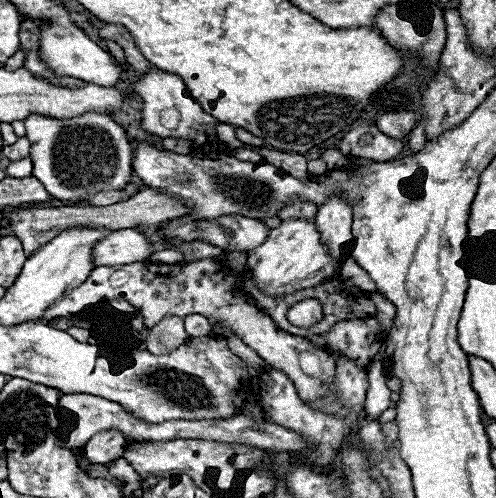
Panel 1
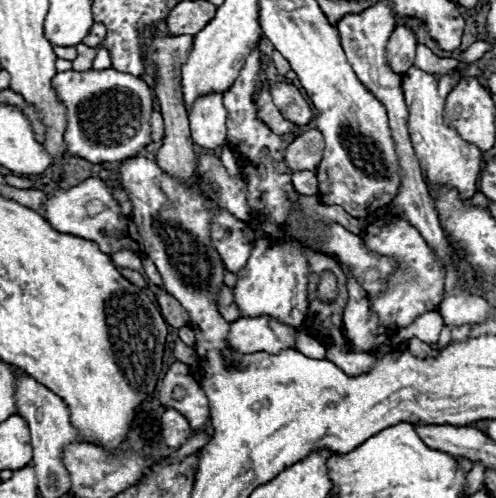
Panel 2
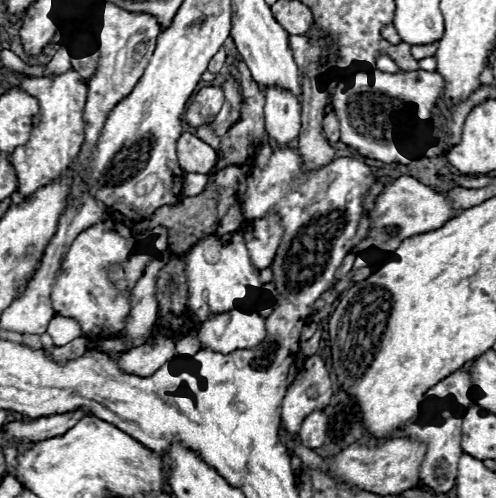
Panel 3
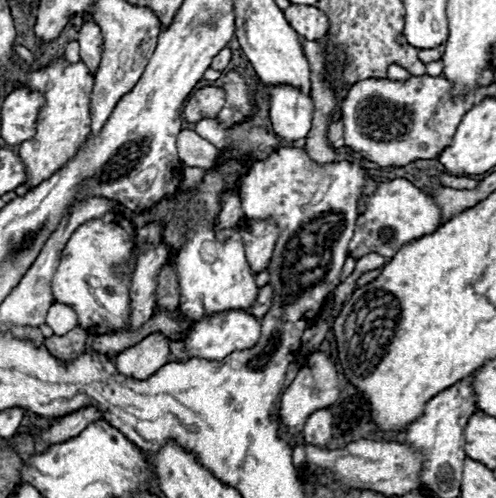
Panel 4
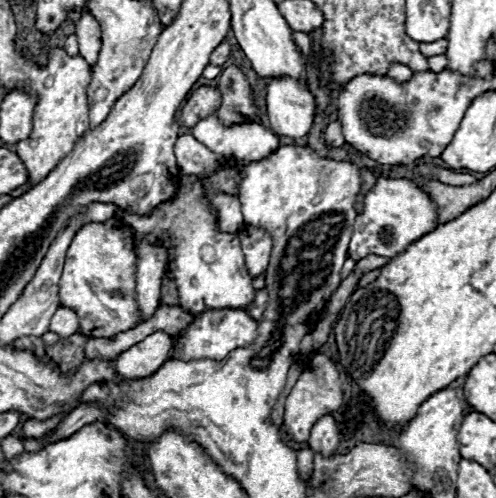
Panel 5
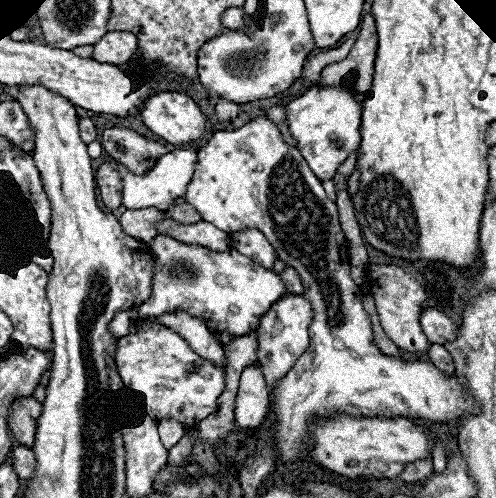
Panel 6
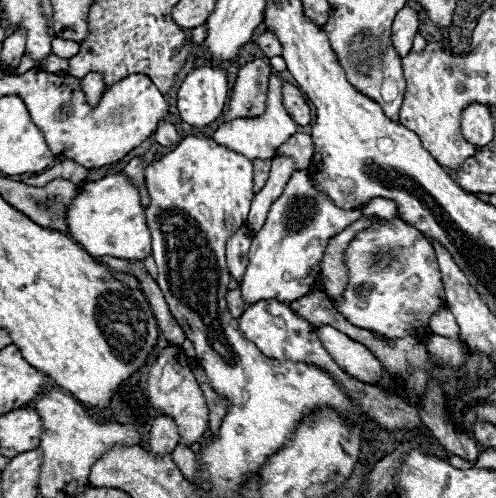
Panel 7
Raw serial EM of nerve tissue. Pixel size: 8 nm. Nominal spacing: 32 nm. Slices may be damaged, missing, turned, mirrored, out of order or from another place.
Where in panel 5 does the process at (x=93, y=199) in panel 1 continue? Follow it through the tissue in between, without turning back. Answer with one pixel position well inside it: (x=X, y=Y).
(x=333, y=135)

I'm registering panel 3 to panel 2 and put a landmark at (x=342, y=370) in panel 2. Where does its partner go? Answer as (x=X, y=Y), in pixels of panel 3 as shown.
(x=158, y=369)

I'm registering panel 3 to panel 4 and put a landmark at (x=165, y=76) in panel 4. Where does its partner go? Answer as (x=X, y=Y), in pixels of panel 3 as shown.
(x=166, y=79)

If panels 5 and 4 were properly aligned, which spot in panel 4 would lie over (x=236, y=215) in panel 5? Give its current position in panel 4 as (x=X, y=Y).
(x=237, y=210)

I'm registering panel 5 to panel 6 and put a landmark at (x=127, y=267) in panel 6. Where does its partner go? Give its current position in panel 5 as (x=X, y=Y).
(x=151, y=175)

